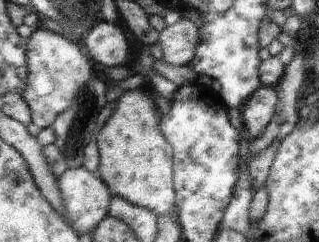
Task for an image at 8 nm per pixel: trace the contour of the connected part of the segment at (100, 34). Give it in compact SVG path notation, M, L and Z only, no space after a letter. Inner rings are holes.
M101 19L92 27L92 30L81 43L88 52L88 56L95 62L106 67L115 67L124 65L130 56L128 37L127 31L119 22L112 24Z

